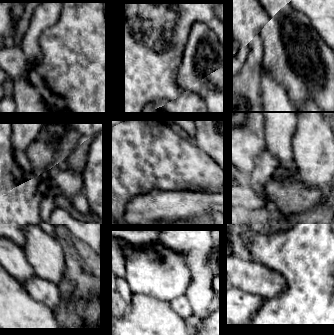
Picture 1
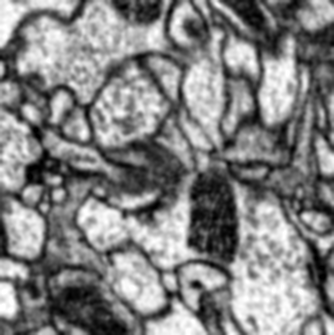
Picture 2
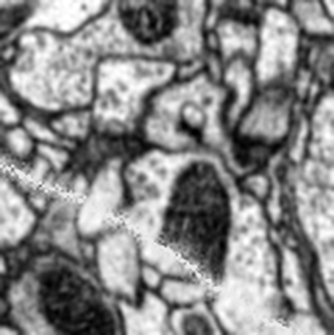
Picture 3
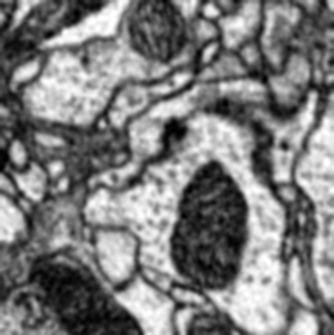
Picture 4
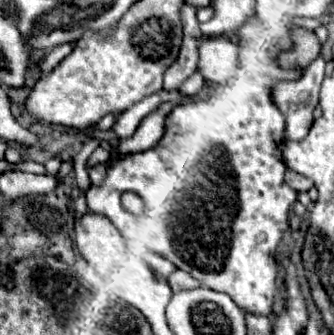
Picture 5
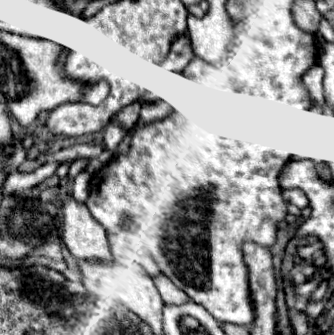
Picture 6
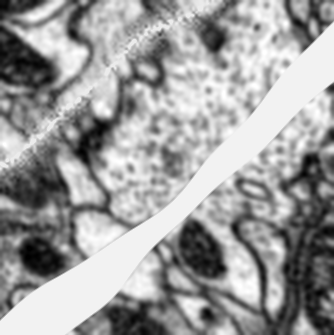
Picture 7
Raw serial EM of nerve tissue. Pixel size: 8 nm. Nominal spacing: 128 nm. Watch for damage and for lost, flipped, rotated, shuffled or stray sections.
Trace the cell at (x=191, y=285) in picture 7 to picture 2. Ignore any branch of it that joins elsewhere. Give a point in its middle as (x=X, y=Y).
(x=196, y=279)

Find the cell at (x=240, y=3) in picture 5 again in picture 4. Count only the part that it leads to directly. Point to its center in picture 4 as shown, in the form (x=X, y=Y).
(x=244, y=26)

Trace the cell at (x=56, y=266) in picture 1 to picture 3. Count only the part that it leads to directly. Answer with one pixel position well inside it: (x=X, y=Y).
(x=11, y=221)

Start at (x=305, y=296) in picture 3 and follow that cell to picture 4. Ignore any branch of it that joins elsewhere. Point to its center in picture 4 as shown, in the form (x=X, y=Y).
(x=296, y=285)

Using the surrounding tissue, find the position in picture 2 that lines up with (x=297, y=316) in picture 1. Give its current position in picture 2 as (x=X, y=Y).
(x=284, y=298)

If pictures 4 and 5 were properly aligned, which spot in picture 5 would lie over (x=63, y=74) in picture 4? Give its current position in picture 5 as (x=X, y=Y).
(x=59, y=82)

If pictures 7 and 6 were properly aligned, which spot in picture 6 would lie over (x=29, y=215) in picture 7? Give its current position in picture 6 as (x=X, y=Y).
(x=18, y=248)

